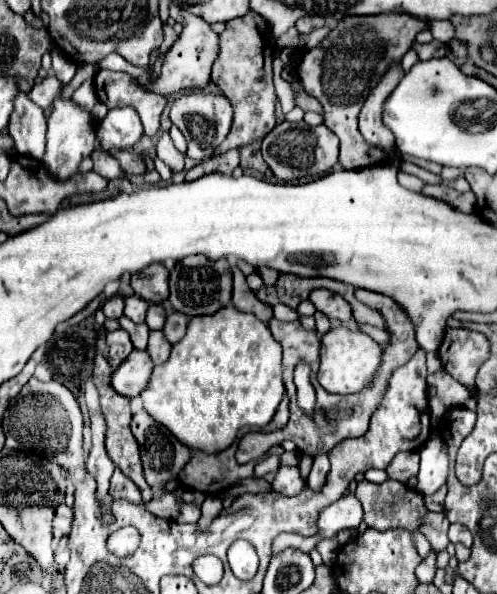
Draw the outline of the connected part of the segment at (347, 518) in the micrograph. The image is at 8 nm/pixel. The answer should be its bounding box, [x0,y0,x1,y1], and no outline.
[317,496,363,538]

